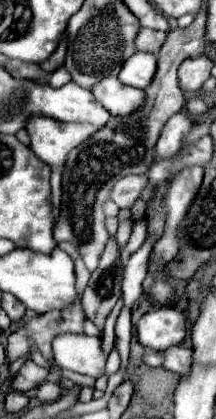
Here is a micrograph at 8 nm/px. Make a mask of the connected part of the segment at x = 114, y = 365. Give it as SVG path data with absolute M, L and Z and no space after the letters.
M114 346L106 362L106 374L99 378L100 381L108 381L109 376L116 373L119 370L120 364L121 364L120 355Z

